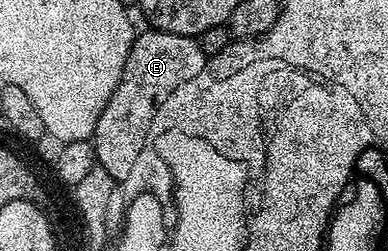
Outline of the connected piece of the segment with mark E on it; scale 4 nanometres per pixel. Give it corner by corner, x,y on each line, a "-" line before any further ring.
158,30
140,31
129,50
129,58
125,58
125,70
121,74
121,82
117,82
117,90
113,90
113,98
101,110
101,118
97,118
97,126
93,143
97,164
105,168
116,182
126,182
129,173
136,164
136,155
149,134
149,121
152,111
159,107
189,78
201,74
208,57
204,56
198,39
193,36
169,34

